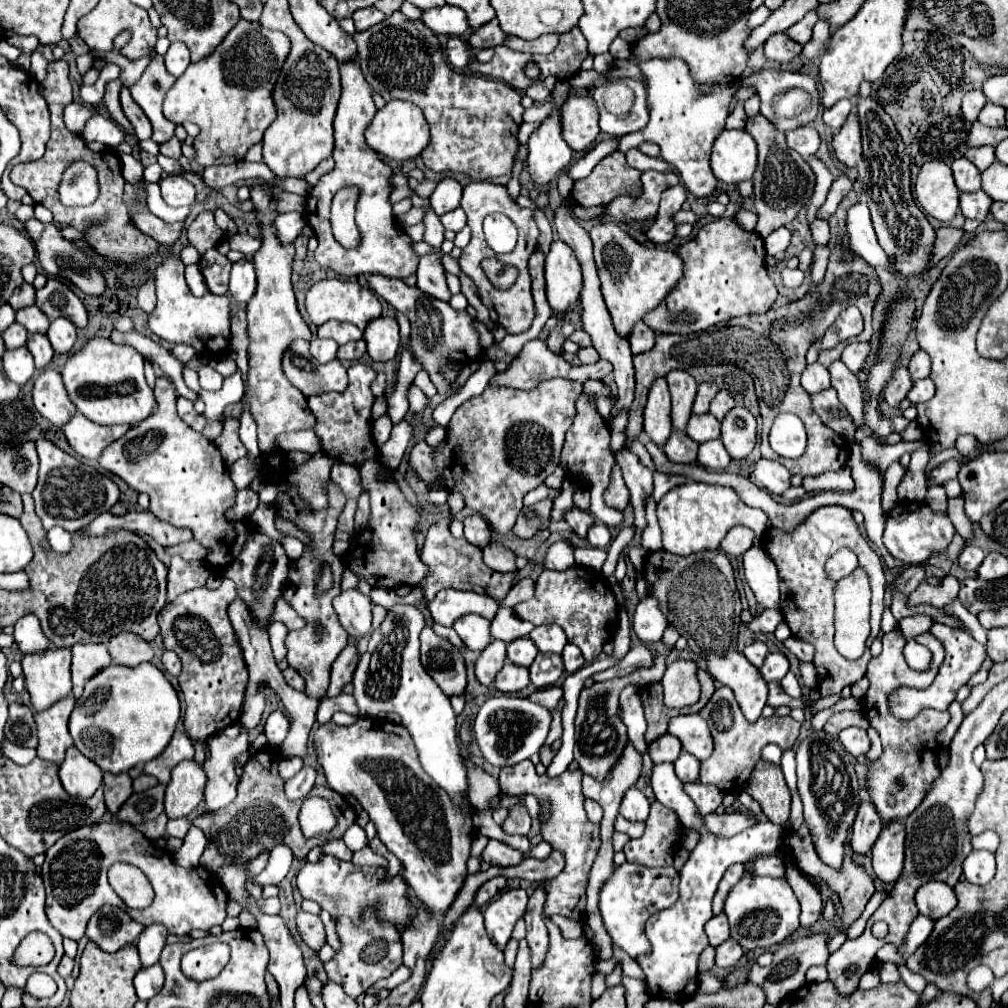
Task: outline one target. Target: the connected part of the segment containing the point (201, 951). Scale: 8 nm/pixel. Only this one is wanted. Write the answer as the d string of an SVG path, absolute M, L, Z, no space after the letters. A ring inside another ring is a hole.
M213 943L185 953L181 969L187 977L203 981L215 977L227 965L227 961L229 961L229 947L225 947L223 943Z

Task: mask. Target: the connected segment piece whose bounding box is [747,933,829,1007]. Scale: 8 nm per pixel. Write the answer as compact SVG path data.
M809 935L809 937L801 937L793 943L787 943L783 947L779 947L773 953L773 963L769 967L759 967L759 971L753 971L753 965L747 973L747 983L759 985L765 991L767 1003L777 1007L789 993L801 989L801 985L805 985L805 973L809 967L813 965L825 965L827 963L827 935Z

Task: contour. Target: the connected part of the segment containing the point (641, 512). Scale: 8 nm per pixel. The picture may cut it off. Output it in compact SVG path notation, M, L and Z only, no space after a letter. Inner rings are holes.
M621 449L617 455L617 463L623 471L623 479L631 491L631 505L635 511L635 527L645 529L645 505L647 499L653 495L653 473L639 463L639 459L629 453L627 449Z

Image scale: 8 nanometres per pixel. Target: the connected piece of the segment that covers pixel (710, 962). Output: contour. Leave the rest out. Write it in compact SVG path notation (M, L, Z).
M707 947L699 957L699 971L709 971L715 965L715 947Z

